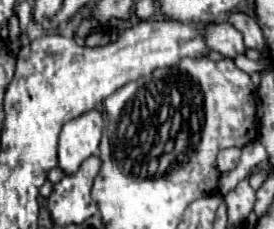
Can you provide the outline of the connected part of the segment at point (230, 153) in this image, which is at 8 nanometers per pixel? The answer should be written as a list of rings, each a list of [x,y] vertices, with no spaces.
[[[224,148],[218,154],[218,168],[220,168],[220,172],[234,170],[238,160],[240,160],[240,148]]]

